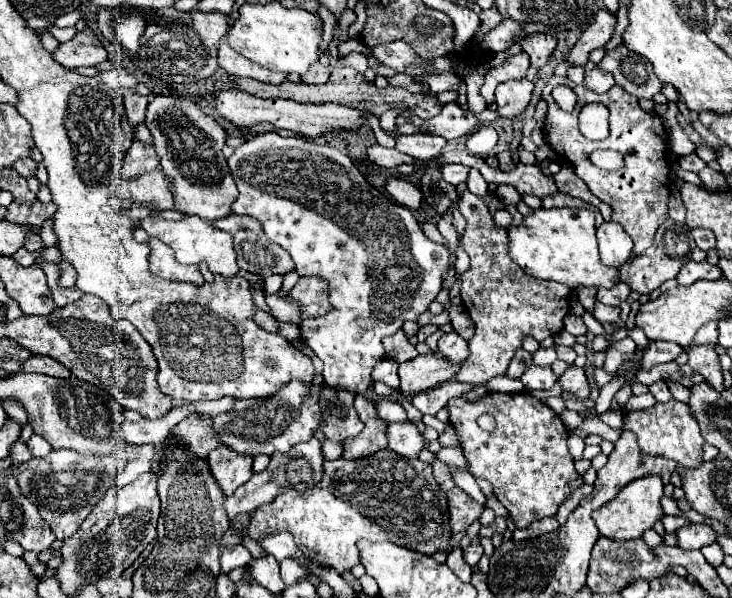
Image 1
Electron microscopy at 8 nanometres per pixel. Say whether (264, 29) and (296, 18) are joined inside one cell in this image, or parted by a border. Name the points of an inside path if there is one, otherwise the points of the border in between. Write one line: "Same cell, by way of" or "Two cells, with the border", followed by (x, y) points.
Same cell, by way of (281, 28)

